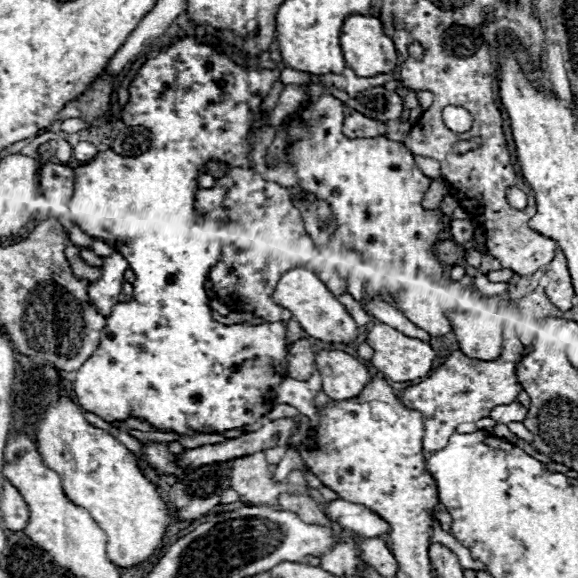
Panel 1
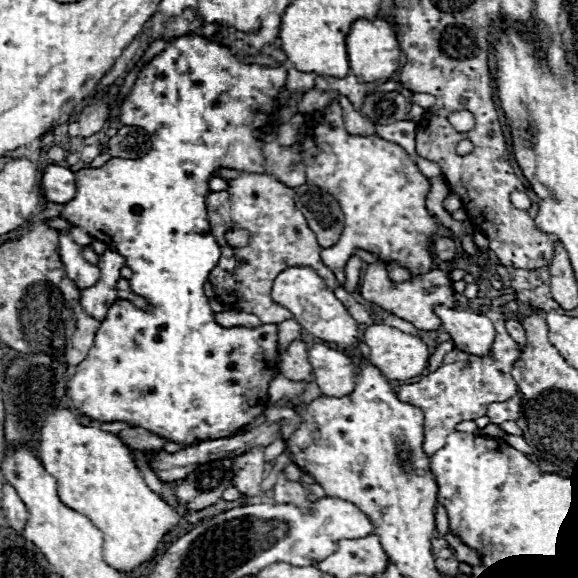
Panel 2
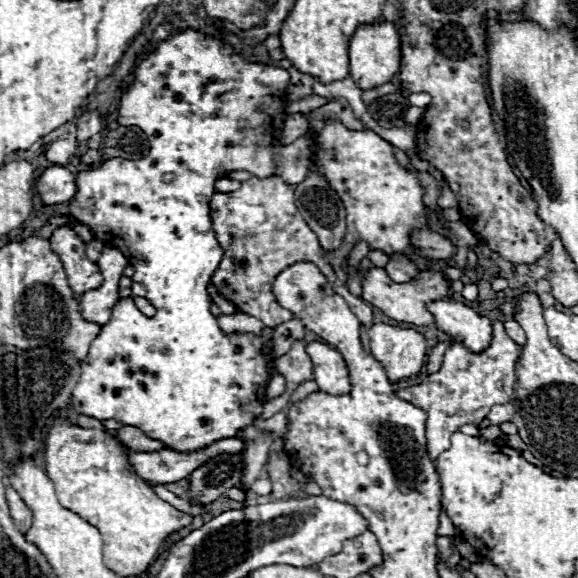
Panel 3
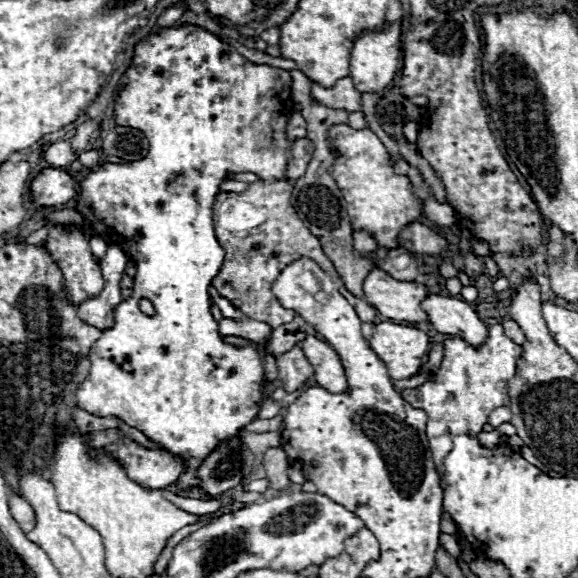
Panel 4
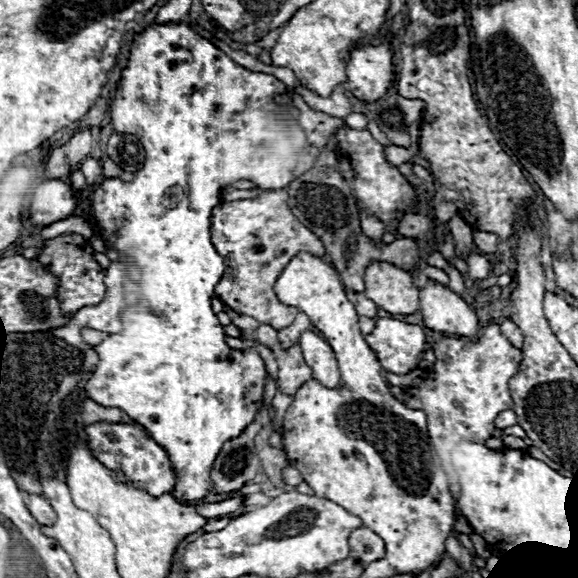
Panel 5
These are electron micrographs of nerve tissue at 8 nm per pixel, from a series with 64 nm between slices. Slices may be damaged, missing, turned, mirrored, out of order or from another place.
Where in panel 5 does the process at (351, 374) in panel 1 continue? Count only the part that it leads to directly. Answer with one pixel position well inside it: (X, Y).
(324, 364)

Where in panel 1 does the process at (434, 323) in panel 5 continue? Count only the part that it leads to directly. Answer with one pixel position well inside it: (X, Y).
(478, 337)

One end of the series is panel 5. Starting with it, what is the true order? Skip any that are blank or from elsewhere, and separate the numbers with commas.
5, 4, 3, 2, 1

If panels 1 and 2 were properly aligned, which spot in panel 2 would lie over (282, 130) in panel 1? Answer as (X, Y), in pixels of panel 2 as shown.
(286, 131)

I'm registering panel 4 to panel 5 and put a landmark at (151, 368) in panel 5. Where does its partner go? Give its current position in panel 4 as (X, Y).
(144, 369)

